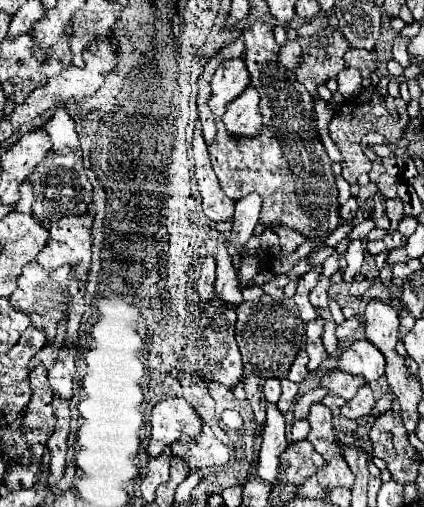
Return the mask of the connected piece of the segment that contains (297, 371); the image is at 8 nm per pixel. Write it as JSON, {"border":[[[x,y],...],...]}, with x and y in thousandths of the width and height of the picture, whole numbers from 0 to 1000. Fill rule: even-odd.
{"border":[[[708,690],[703,702],[698,702],[698,710],[693,710],[693,718],[684,722],[679,750],[708,757],[722,738],[726,738],[726,698],[722,698],[722,690]]]}

